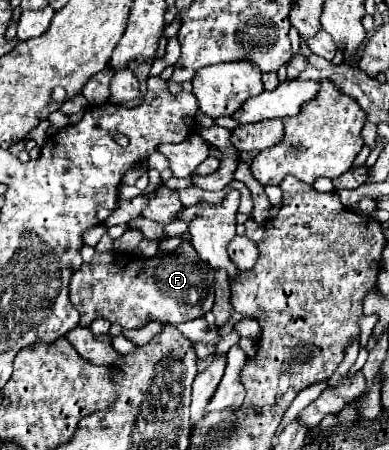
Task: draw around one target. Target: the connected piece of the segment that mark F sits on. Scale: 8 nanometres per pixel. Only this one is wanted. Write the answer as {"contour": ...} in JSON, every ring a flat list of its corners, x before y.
{"contour":[[181,244,171,254,157,254,143,268,137,260,91,262,71,276,69,284,71,304,81,314,81,326,89,326,95,318,107,318,123,328,143,328,149,322,187,322,203,318,215,300,213,272,197,256,191,244]]}

